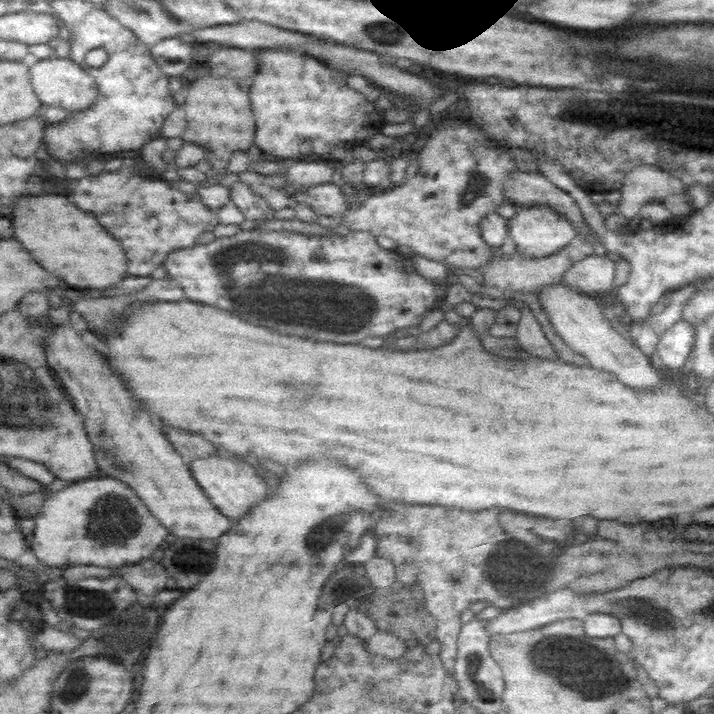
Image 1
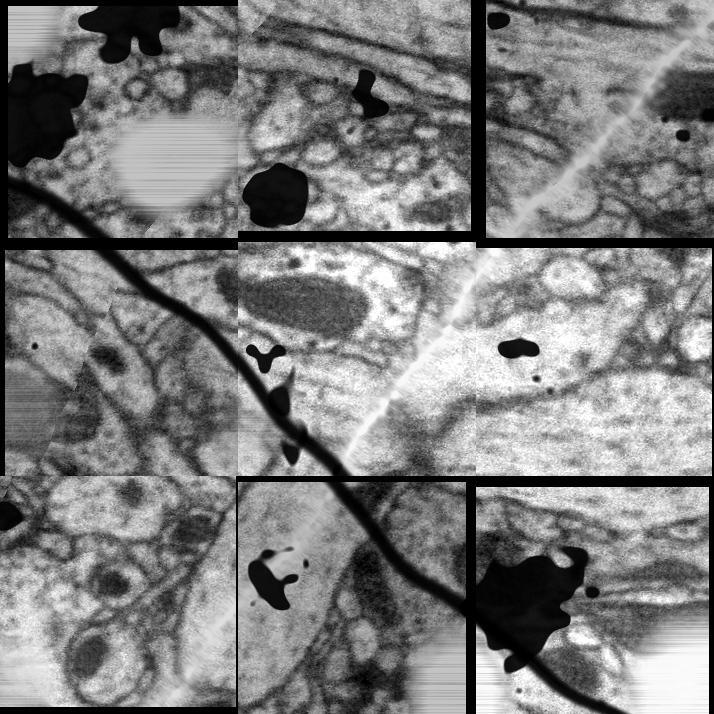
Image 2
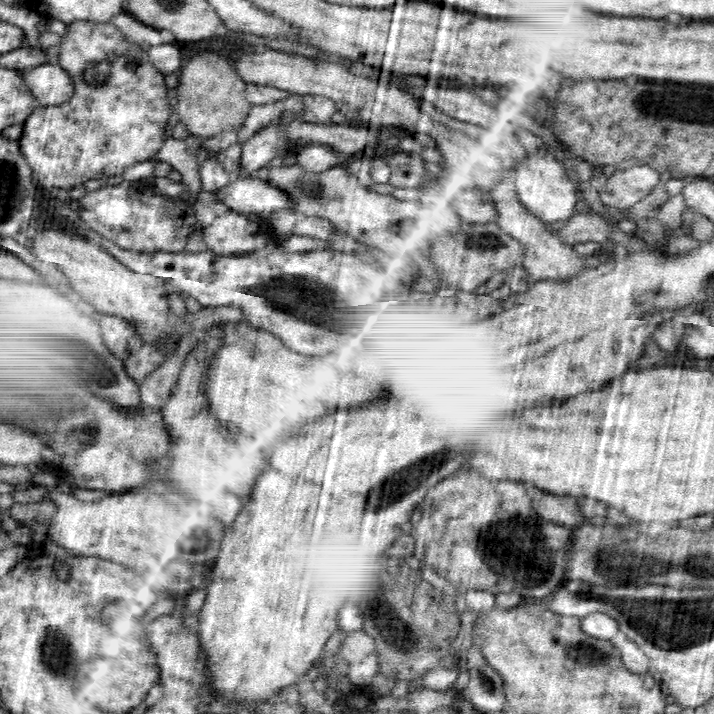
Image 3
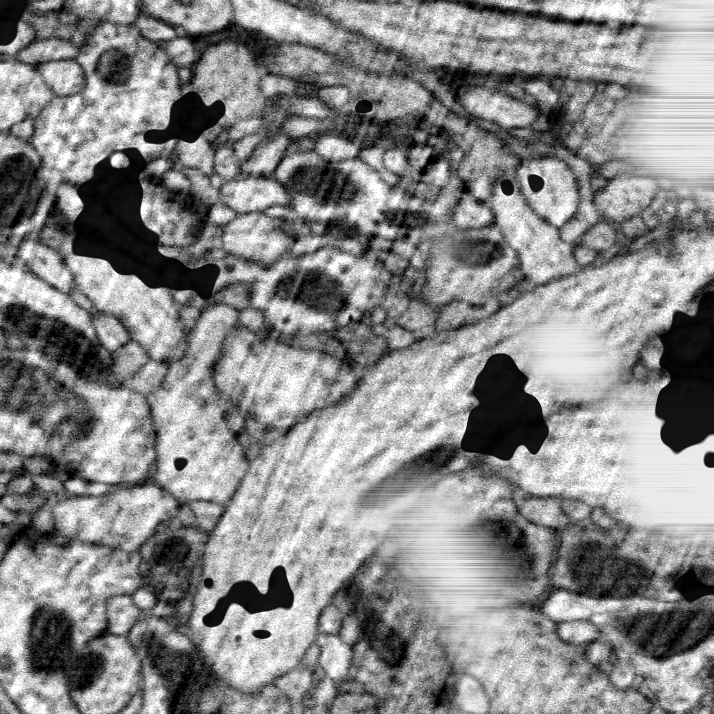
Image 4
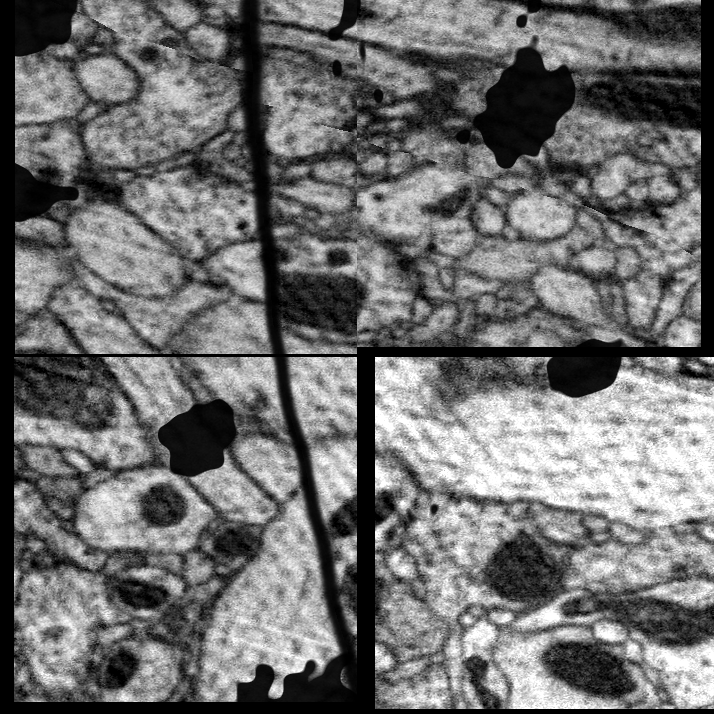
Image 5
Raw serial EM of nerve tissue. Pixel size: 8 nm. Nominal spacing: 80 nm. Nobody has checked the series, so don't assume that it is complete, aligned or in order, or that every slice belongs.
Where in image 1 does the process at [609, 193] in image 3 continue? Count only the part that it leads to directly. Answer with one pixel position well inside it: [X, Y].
[646, 184]

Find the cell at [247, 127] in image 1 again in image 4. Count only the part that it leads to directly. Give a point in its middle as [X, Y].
[226, 79]

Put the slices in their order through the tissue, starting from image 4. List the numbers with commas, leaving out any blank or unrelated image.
4, 3, 2, 5, 1

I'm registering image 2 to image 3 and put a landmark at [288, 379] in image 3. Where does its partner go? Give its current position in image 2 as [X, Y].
[270, 379]

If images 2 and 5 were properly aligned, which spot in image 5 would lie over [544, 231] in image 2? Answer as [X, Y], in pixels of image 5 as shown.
[518, 240]

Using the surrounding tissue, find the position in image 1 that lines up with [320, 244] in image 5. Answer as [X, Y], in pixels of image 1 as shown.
[302, 244]

